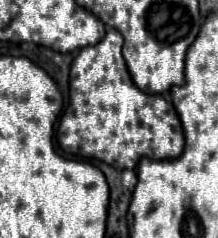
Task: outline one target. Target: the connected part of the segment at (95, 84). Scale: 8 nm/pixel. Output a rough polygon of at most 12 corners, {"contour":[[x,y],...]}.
{"contour":[[107,30],[79,50],[59,146],[133,170],[175,158],[173,104],[141,92]]}

